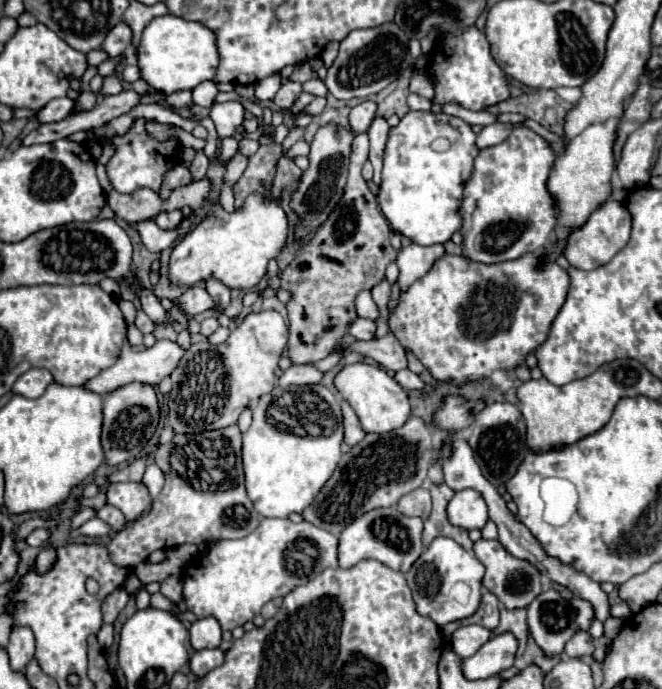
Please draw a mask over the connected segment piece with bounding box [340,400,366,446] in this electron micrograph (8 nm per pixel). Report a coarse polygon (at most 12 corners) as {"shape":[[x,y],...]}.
{"shape":[[342,400],[344,442],[354,446],[366,436],[358,416]]}

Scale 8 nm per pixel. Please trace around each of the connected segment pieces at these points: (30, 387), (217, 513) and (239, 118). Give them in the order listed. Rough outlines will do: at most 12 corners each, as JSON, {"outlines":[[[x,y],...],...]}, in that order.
{"outlines":[[[30,368],[12,392],[38,398],[54,378],[46,368]],[[236,424],[156,450],[166,484],[108,556],[242,538],[260,514],[244,490]],[[214,102],[210,118],[218,138],[228,138],[244,122],[240,102]]]}

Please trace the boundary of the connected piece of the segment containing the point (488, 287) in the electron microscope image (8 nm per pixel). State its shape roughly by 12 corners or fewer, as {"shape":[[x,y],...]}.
{"shape":[[446,254],[390,330],[436,380],[514,370],[570,286],[554,260]]}

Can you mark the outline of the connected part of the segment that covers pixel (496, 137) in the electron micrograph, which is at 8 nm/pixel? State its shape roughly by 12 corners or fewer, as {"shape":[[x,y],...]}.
{"shape":[[490,124],[478,134],[478,148],[506,140],[514,124]]}

